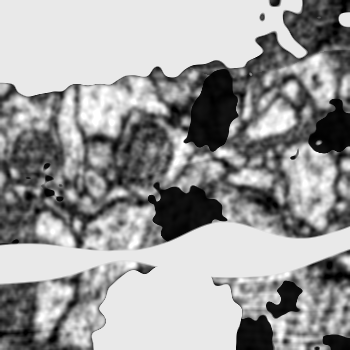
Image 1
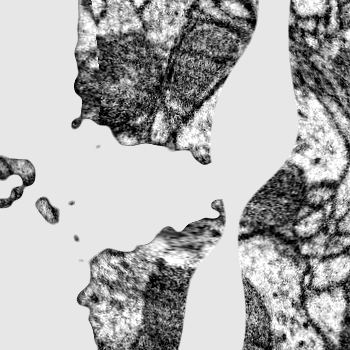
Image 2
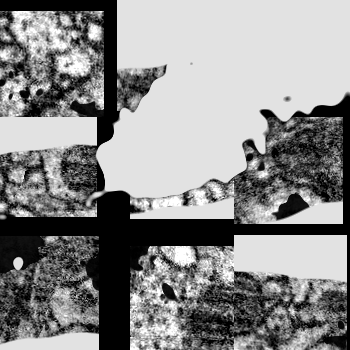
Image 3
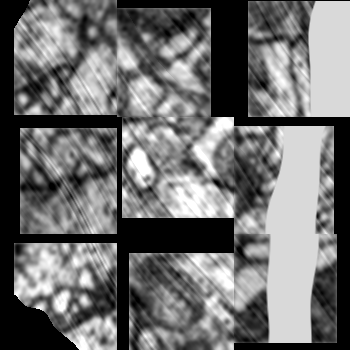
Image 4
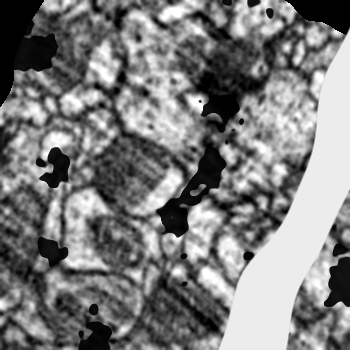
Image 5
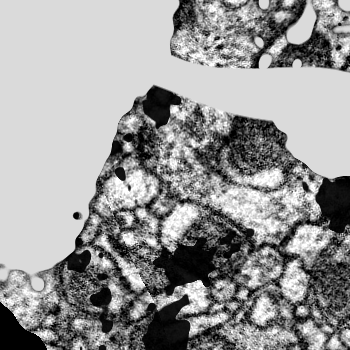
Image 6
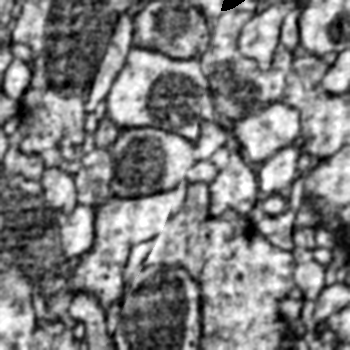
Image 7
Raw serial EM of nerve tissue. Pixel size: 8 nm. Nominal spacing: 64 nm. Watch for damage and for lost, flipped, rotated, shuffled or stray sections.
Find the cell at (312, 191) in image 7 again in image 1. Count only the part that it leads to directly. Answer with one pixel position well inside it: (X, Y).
(308, 166)

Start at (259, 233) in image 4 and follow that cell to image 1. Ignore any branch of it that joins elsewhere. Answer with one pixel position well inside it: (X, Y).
(94, 184)

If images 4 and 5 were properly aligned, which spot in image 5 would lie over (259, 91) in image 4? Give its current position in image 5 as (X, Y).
(104, 213)

